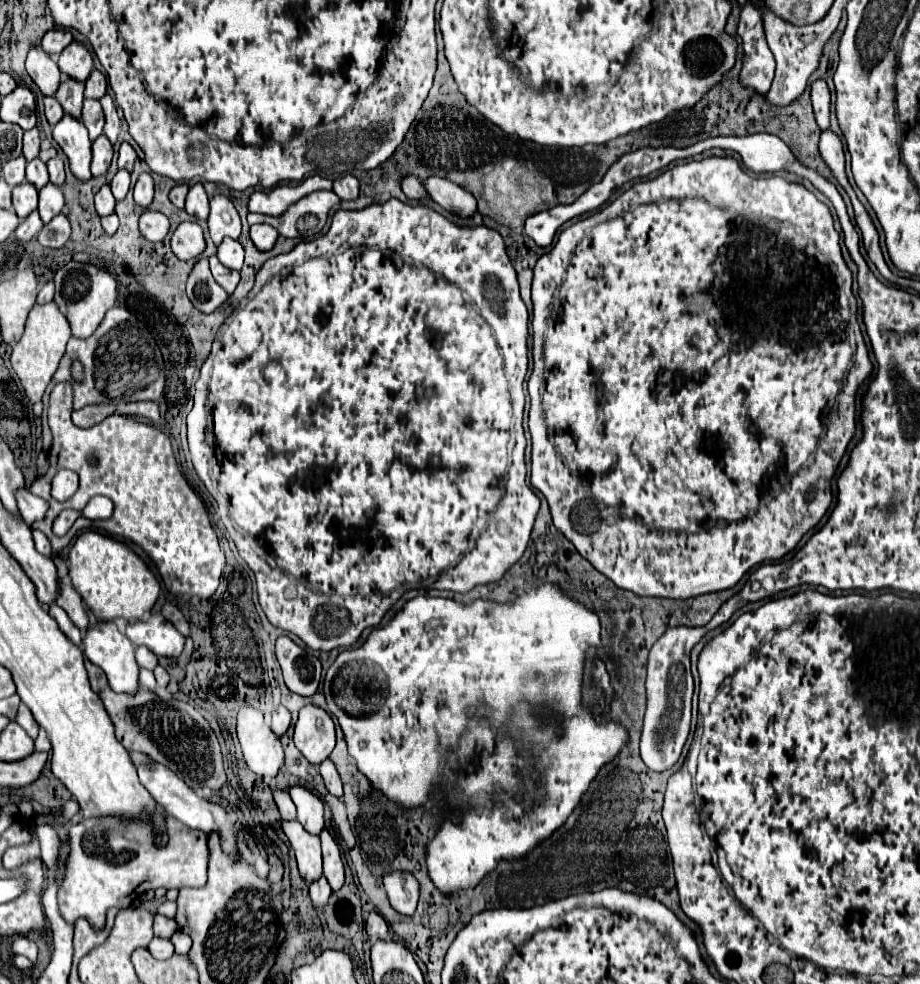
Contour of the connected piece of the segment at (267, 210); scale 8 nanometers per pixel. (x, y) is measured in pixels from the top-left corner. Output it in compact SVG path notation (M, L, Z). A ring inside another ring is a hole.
M314 174L296 186L276 186L270 190L256 190L250 196L248 210L268 216L280 216L290 204L298 202L302 196L316 190L332 190L332 180Z

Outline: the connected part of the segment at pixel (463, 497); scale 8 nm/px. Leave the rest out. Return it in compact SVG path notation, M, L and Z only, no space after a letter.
M392 198L392 200L384 202L384 204L372 204L372 206L366 206L362 210L338 210L334 214L330 230L324 236L320 236L320 238L316 238L312 242L300 242L294 250L264 262L264 266L256 274L254 290L250 292L248 298L244 298L234 308L230 318L224 322L222 338L220 338L220 352L210 352L210 356L202 364L200 378L194 385L192 412L188 414L188 446L190 446L192 464L196 468L196 474L204 482L206 490L212 494L212 498L218 504L218 516L224 522L230 538L236 542L238 554L252 568L252 572L256 576L256 586L258 586L258 602L260 602L264 614L268 616L268 620L276 628L282 628L284 632L296 634L312 650L330 652L334 648L350 648L350 646L354 646L358 642L358 638L362 636L362 632L366 628L374 628L374 626L378 626L382 622L386 612L402 598L404 592L416 590L416 588L436 588L436 590L450 590L450 592L466 594L478 584L490 584L490 582L500 580L506 574L506 570L510 566L514 566L522 558L522 554L526 550L526 544L530 540L534 518L536 518L538 508L540 508L538 496L526 484L526 466L524 466L526 438L524 438L524 430L522 430L522 410L512 404L511 398L512 394L524 393L522 380L524 380L526 370L528 370L526 338L528 338L528 310L526 310L526 304L520 298L516 272L514 272L512 262L510 262L508 254L506 254L506 244L504 244L502 236L496 230L488 228L488 226L458 226L458 224L446 220L442 214L428 208L426 204L410 206L410 204L404 204L404 202L396 200L396 198Z

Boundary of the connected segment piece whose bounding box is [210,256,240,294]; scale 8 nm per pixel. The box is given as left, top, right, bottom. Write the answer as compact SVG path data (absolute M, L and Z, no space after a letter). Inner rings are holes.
M210 256L210 270L212 270L214 280L216 280L228 294L232 294L232 292L236 290L238 282L240 282L240 272L222 266L216 256Z

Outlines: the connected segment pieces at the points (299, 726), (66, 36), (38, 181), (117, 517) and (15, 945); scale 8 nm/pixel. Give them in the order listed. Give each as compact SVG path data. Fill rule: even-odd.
M304 706L294 726L294 744L312 764L326 760L336 744L330 714L316 706Z
M50 30L44 34L40 46L48 54L60 54L72 42L72 34L66 30Z
M34 158L26 164L26 180L32 182L38 190L48 184L48 170L40 158Z
M58 384L50 394L48 422L54 434L50 448L50 470L46 476L34 480L30 492L48 500L50 510L42 522L32 524L32 528L42 530L52 542L54 552L60 552L72 542L72 538L84 528L102 528L110 534L124 536L154 560L158 572L172 594L196 594L200 598L210 598L220 582L224 568L224 550L220 548L218 536L212 530L208 512L197 493L182 476L178 462L172 452L170 438L158 428L138 422L134 417L113 414L106 418L106 424L96 424L92 428L78 428L70 420L72 414L72 388L70 384ZM88 454L96 454L98 464L90 466L86 462ZM60 468L70 468L80 476L78 492L66 500L56 502L50 496L52 476ZM92 496L106 496L114 502L114 514L106 520L88 520L80 516L74 526L64 536L52 532L54 518L66 510L80 510L80 504L88 504Z
M16 938L10 946L12 954L24 954L28 960L32 960L32 964L36 964L36 954L38 954L38 946L36 942L28 940L28 938Z

